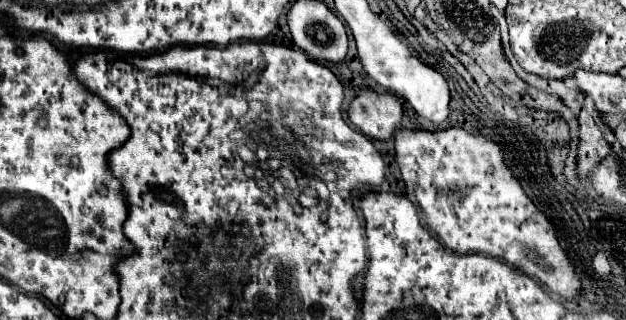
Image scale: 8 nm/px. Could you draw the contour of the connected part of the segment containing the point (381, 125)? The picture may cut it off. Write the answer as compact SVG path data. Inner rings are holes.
M361 89L349 103L347 117L365 135L387 141L401 127L403 109L393 93Z

